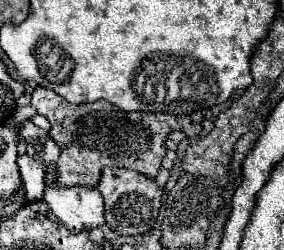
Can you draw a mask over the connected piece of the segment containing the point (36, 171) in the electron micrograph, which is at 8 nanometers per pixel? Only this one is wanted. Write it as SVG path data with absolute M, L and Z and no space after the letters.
M28 155L18 157L18 167L20 167L22 181L26 185L28 199L40 201L42 193L44 193L44 183L46 183L46 167Z

